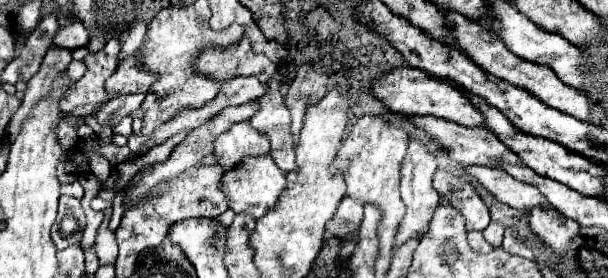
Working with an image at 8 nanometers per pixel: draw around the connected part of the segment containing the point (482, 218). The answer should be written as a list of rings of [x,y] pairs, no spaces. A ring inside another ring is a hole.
[[[464,184],[464,200],[460,202],[456,202],[456,200],[452,200],[452,204],[454,204],[454,208],[464,216],[464,220],[466,220],[466,230],[484,230],[488,224],[490,224],[490,214],[488,214],[488,208],[486,208],[486,204],[482,202],[480,204],[480,198],[478,198],[478,194],[476,194],[476,198],[474,196],[470,196],[470,194],[476,194],[476,190],[474,190],[474,186],[472,184]]]

